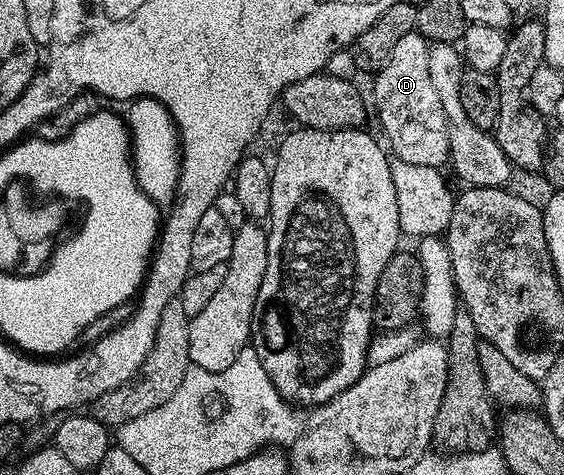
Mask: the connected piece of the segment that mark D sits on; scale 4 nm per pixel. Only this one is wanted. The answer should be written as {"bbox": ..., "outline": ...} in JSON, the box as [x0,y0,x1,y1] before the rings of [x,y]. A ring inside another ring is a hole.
{"bbox":[371,30,450,168],"outline":[[[416,30],[399,38],[391,58],[387,58],[387,66],[376,73],[371,104],[377,107],[377,120],[389,139],[388,151],[396,159],[415,166],[441,168],[450,163],[449,127],[427,67],[429,45],[430,41]]]}

